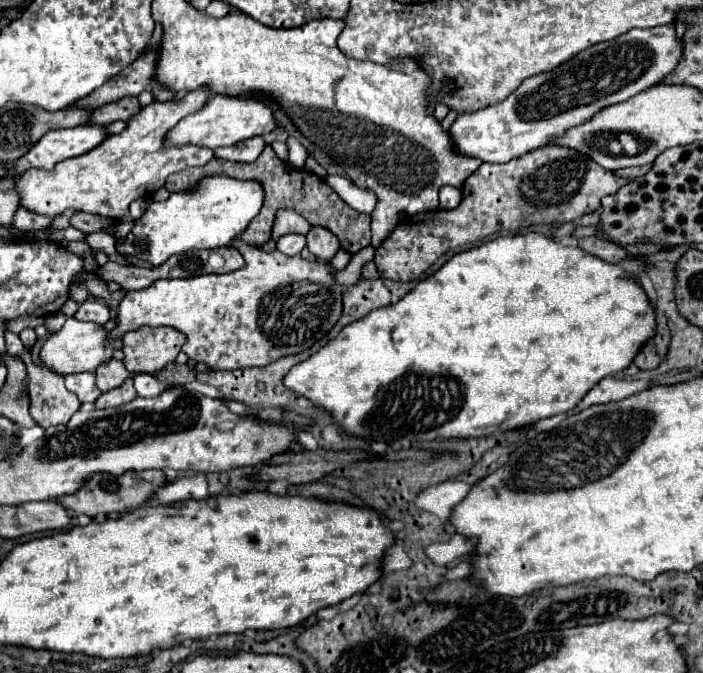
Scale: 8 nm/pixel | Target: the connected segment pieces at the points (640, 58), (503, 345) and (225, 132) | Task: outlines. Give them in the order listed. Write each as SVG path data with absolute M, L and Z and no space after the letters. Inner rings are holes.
M673 24L655 26L655 28L635 28L615 40L595 44L595 46L579 52L575 58L563 62L555 70L523 80L523 84L503 102L481 108L477 112L459 114L457 120L453 122L453 126L449 128L449 138L451 138L453 150L461 156L479 158L481 162L491 162L491 164L503 164L511 158L523 156L539 146L545 146L549 138L565 134L565 130L569 130L571 126L583 124L585 120L593 118L605 106L629 100L631 96L639 94L641 90L647 90L647 88L659 84L659 80L665 78L679 64L681 52L683 52L683 42L677 40Z
M527 232L517 236L501 236L481 246L463 250L449 258L437 272L421 280L409 294L405 294L397 304L389 304L387 308L377 308L343 328L333 340L329 340L323 348L319 348L307 360L295 364L287 374L283 384L299 396L305 396L315 406L325 408L335 424L351 436L369 438L369 440L383 440L383 442L397 442L403 438L409 440L435 440L439 438L483 438L503 430L515 430L529 424L535 424L543 418L563 414L579 404L579 400L603 378L609 374L617 374L625 370L639 348L653 338L655 334L655 314L645 296L645 290L633 282L633 278L623 272L617 264L607 264L601 258L583 252L577 246L563 246L553 242L551 238Z
M211 96L199 112L193 112L191 116L185 116L167 132L165 144L167 146L207 146L207 148L219 148L219 146L231 146L241 140L247 140L251 136L267 134L275 128L275 118L271 108L257 98L231 98L231 96Z

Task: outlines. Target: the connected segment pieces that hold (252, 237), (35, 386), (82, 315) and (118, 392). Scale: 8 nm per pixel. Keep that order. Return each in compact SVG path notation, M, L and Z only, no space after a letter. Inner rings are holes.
M267 144L265 150L261 152L261 156L251 162L251 164L239 164L239 162L227 162L227 160L219 160L213 158L211 162L207 162L205 166L199 168L187 168L183 172L177 172L173 176L167 178L167 188L171 192L185 192L191 190L193 186L197 186L197 182L205 176L213 176L213 174L225 174L231 178L239 178L239 180L255 180L263 184L265 190L265 208L261 208L259 216L255 216L255 220L251 220L251 224L247 226L247 232L243 232L243 236L237 236L235 240L243 240L249 246L261 248L269 238L271 238L271 226L273 226L273 218L275 212L285 208L285 210L295 210L297 214L301 214L303 218L307 218L313 226L323 226L327 230L331 230L337 238L339 244L351 252L357 254L361 248L365 248L371 242L371 216L369 214L361 214L355 212L353 208L349 208L337 192L333 192L327 182L323 178L319 178L317 174L309 174L309 180L305 178L305 170L299 168L289 168L283 160L277 158L277 154L273 152L273 148Z
M5 332L5 342L7 342L7 352L9 354L21 354L21 360L27 366L27 378L29 378L29 396L31 396L31 406L29 412L33 416L33 420L41 426L41 428L49 428L49 426L57 426L57 424L67 424L71 420L71 416L79 410L81 402L79 398L69 392L65 388L65 378L57 376L57 374L47 374L47 370L43 366L37 366L31 360L31 354L25 350L25 346L21 344L19 336L15 332Z
M87 300L83 304L79 304L79 310L75 312L77 320L85 320L85 322L95 322L95 324L105 324L111 316L109 316L109 308L105 302L101 300Z
M127 378L127 384L113 388L111 392L105 392L99 396L99 400L95 402L95 408L113 408L113 406L121 406L131 402L133 398L137 398L137 392L133 388L133 380Z

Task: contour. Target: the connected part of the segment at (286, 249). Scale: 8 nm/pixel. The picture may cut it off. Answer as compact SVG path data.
M287 234L277 240L277 250L283 252L285 256L295 256L301 254L305 248L305 236L303 234Z

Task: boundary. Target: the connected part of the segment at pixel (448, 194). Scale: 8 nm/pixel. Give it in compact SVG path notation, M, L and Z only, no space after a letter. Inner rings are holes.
M455 186L439 188L439 208L457 208L461 202L461 192Z

